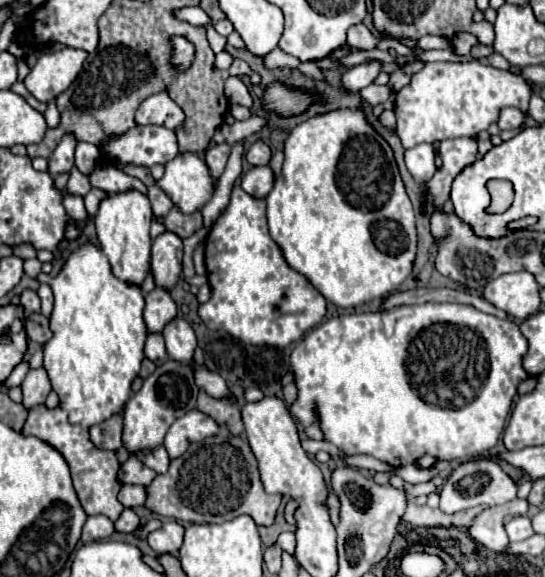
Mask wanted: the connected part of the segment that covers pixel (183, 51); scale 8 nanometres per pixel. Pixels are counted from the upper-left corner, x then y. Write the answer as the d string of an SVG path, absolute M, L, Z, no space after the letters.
M181 35L171 37L169 45L171 45L171 65L173 65L173 69L177 73L183 73L193 63L195 45L187 37L181 37Z

